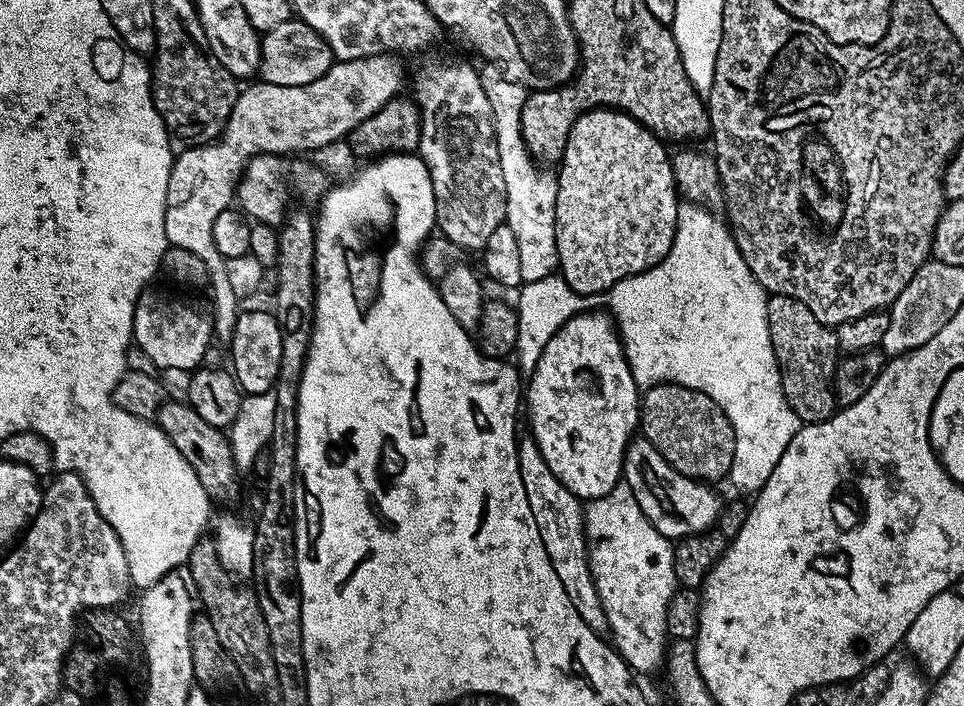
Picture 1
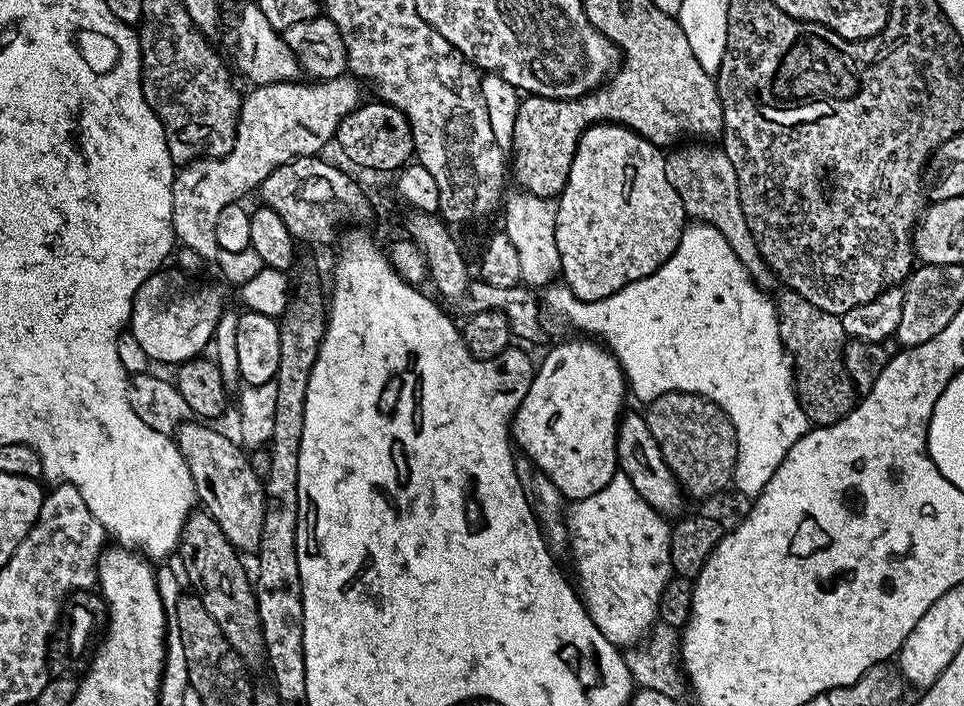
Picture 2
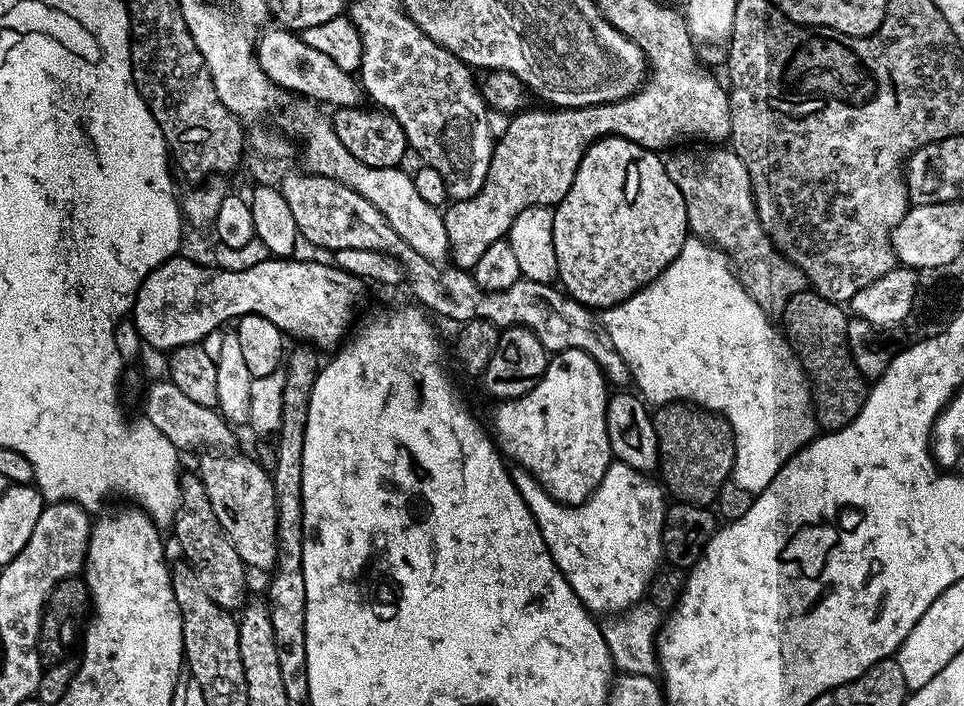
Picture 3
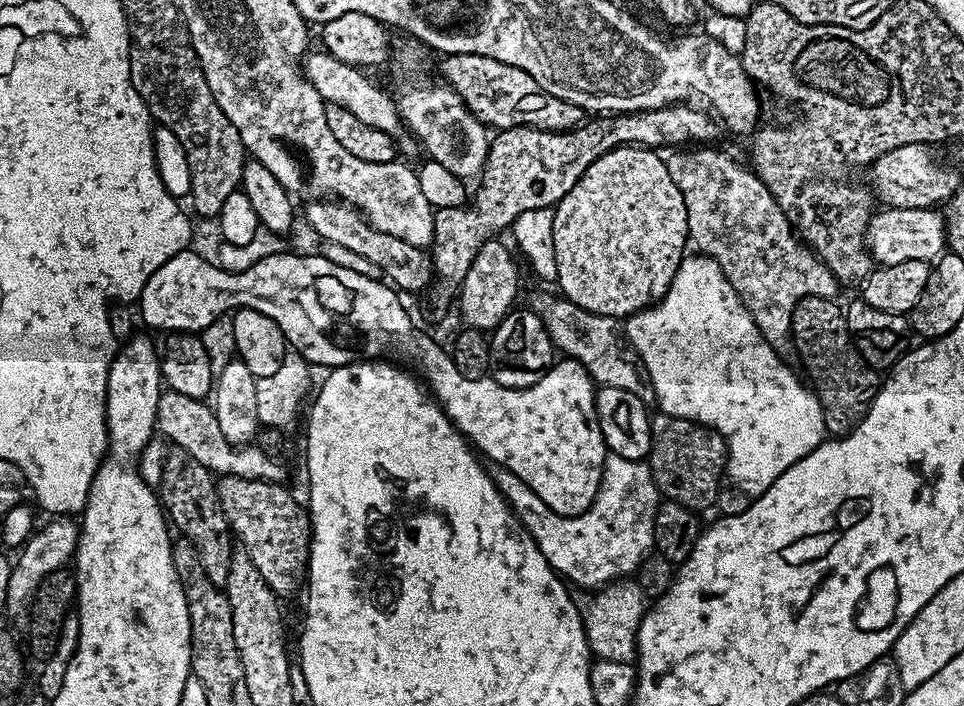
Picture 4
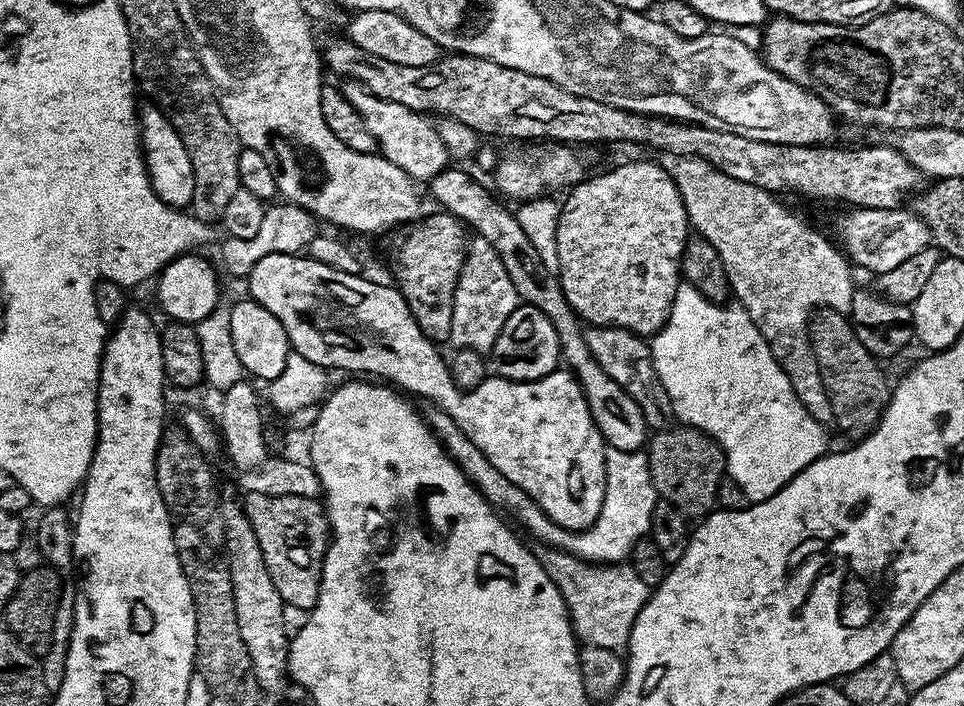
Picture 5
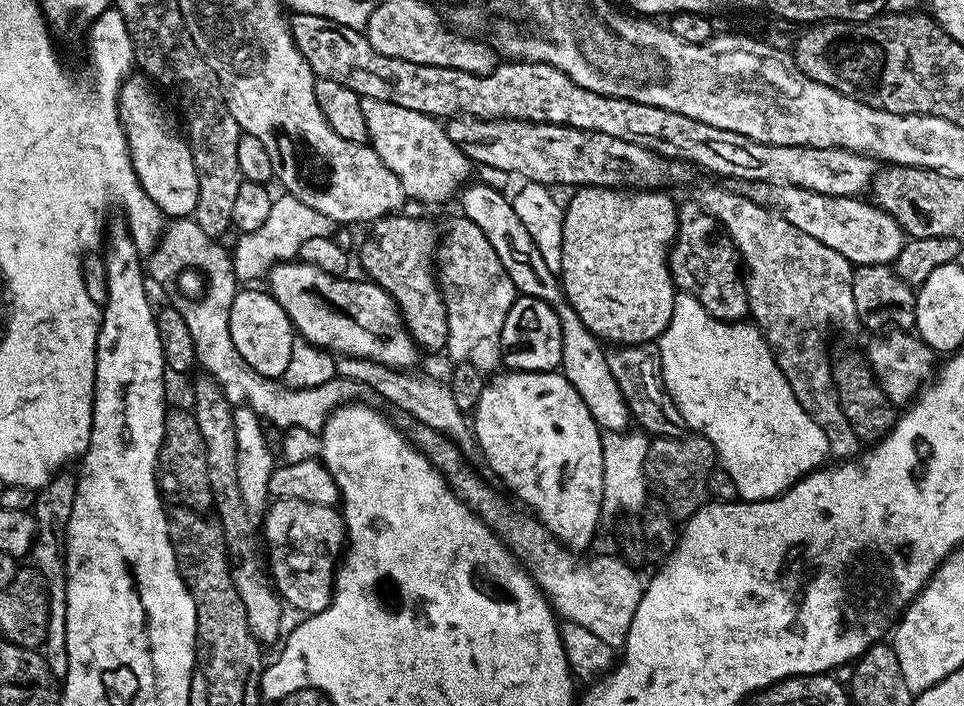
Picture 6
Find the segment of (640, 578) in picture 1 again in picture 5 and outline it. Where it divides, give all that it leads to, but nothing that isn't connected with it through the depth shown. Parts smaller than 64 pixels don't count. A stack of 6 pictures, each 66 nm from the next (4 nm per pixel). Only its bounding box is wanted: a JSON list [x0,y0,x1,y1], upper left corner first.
[426,406,658,564]

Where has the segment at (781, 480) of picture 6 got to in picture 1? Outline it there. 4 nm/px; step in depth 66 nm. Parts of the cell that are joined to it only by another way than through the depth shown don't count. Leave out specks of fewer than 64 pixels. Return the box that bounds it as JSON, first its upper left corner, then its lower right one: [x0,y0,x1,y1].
[514,203,802,494]

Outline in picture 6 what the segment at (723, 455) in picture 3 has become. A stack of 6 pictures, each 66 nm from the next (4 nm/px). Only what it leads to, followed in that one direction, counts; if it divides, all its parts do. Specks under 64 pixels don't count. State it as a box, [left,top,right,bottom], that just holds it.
[644,434,718,518]

